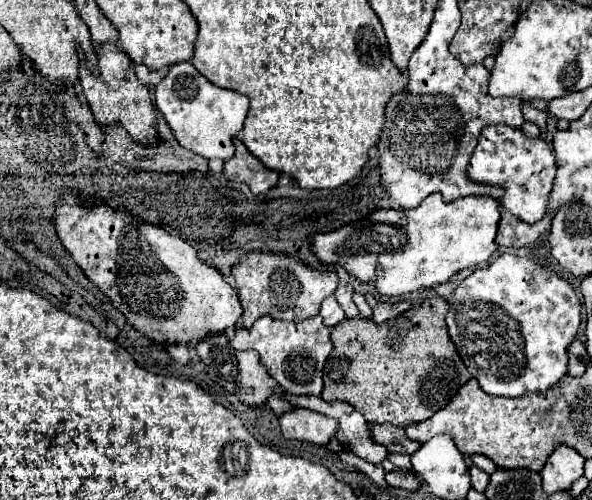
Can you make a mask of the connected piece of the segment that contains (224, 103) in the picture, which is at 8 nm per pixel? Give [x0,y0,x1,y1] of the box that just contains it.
[154,62,248,158]

